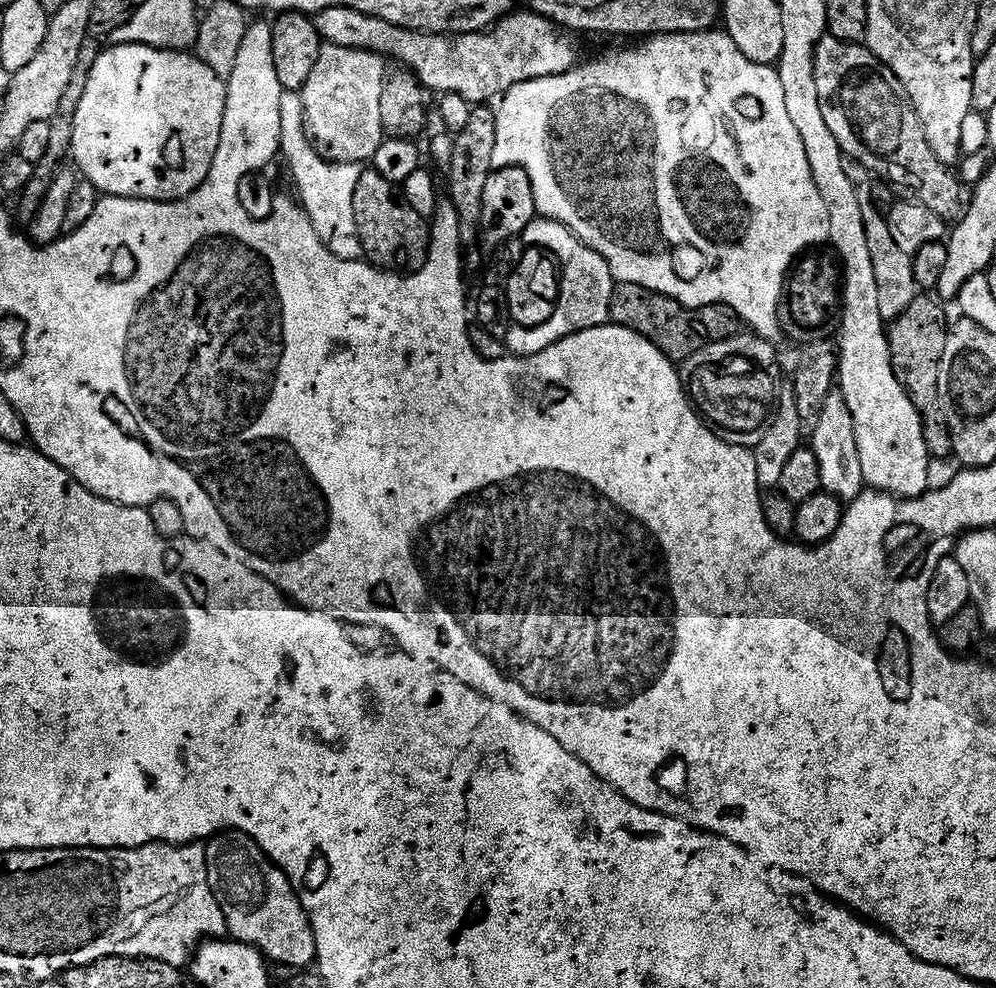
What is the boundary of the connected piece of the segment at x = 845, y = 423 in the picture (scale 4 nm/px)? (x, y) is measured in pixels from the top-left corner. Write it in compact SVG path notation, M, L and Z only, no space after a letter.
M834 390L826 400L818 427L812 430L810 446L818 458L822 475L821 489L836 499L849 504L865 491L865 475L862 474L862 460L858 453L857 431L850 408L846 406L844 394Z

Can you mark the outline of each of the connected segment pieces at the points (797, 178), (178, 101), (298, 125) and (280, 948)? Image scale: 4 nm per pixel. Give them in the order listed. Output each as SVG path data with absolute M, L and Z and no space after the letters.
M724 30L653 36L641 44L644 45L637 52L608 52L561 76L538 78L511 88L499 101L500 109L496 108L494 112L497 134L494 169L526 170L534 190L537 213L543 219L555 220L557 224L566 226L582 243L602 254L610 266L613 281L666 294L688 308L728 304L747 327L748 324L752 327L749 329L755 335L775 341L776 335L779 337L782 332L780 310L786 296L786 281L794 265L798 258L815 249L812 248L815 244L825 243L830 234L830 214L814 182L810 158L806 158L806 146L802 146L802 134L798 134L786 110L786 90L782 90L779 71L771 64L750 62Z
M145 44L106 48L97 55L94 70L90 70L90 82L86 82L86 94L82 94L78 114L74 114L70 156L73 161L76 159L79 175L105 197L171 202L192 196L204 185L214 154L218 154L222 118L226 114L225 81L196 54L184 50L151 48Z
M285 92L282 98L282 138L280 139L280 156L288 163L292 171L292 180L300 191L298 200L303 205L308 220L312 224L313 232L318 234L321 245L330 249L338 258L343 260L359 260L364 256L364 247L358 234L358 226L354 218L354 190L358 186L362 168L359 164L331 164L326 158L314 150L308 132L304 129L304 103L300 92Z
M238 830L221 832L207 841L205 847L206 866L213 896L225 915L228 936L233 941L257 948L260 955L273 965L285 964L288 970L308 970L316 963L316 939L312 924L308 920L302 902L296 897L294 886L286 874L246 834Z

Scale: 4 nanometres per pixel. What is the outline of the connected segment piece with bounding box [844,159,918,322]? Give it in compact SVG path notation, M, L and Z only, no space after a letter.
M845 159L844 165L850 182L856 184L858 202L862 202L865 208L866 242L870 242L870 258L874 261L874 278L878 278L878 310L885 322L893 322L904 314L904 311L916 301L918 295L912 257L906 254L906 250L899 248L898 242L894 242L894 234L890 234L887 219L873 207L873 173L869 172L866 166L859 164L857 160Z

